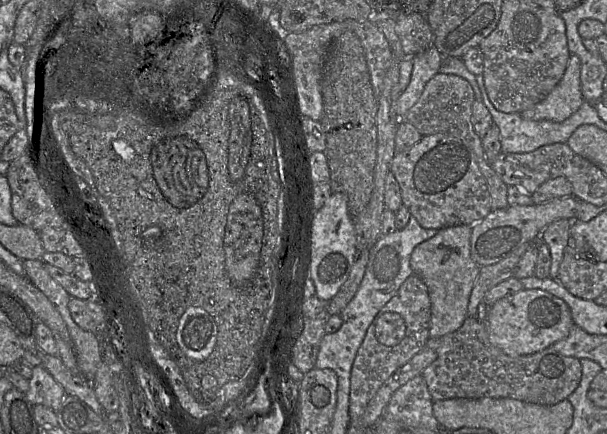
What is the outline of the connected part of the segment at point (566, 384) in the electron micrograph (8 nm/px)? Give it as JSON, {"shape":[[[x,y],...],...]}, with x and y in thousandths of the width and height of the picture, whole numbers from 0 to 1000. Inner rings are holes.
{"shape":[[[863,560],[827,601],[791,615],[787,638],[774,677],[769,726],[761,751],[745,767],[725,776],[708,776],[703,783],[702,800],[715,806],[720,813],[720,825],[697,853],[694,866],[703,885],[713,926],[743,917],[843,917],[873,931],[906,935],[932,922],[952,892],[959,864],[959,848],[952,827],[929,820],[916,811],[909,800],[875,818],[839,820],[812,797],[806,786],[801,760],[801,728],[806,705],[799,696],[799,677],[827,647],[847,638],[848,618],[873,565],[875,560]]]}

